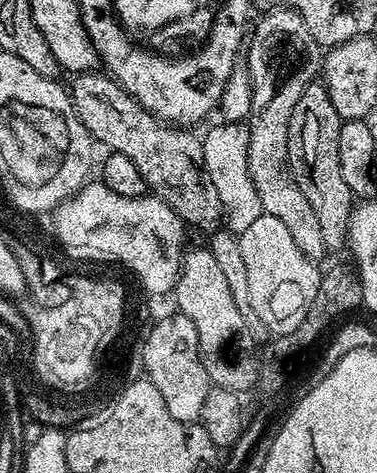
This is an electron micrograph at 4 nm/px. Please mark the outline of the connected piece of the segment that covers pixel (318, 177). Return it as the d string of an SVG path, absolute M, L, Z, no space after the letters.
M315 80L299 96L295 112L291 112L291 128L287 136L289 170L293 173L299 192L307 196L311 209L319 219L319 228L323 231L323 244L326 251L345 250L349 240L349 221L353 215L355 195L343 181L343 172L339 169L339 132L343 119L335 112L331 96L324 81Z

